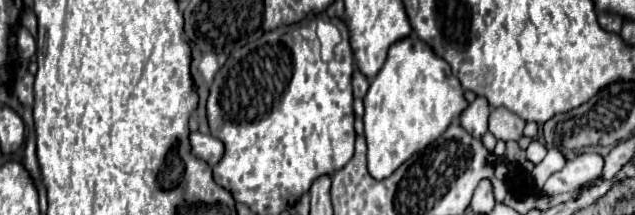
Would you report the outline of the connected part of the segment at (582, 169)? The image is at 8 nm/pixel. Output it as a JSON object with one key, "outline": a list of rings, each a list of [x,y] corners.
{"outline":[[[579,153],[573,161],[567,161],[565,167],[553,173],[545,183],[545,195],[573,193],[583,183],[597,179],[603,167],[603,157],[597,153]]]}

